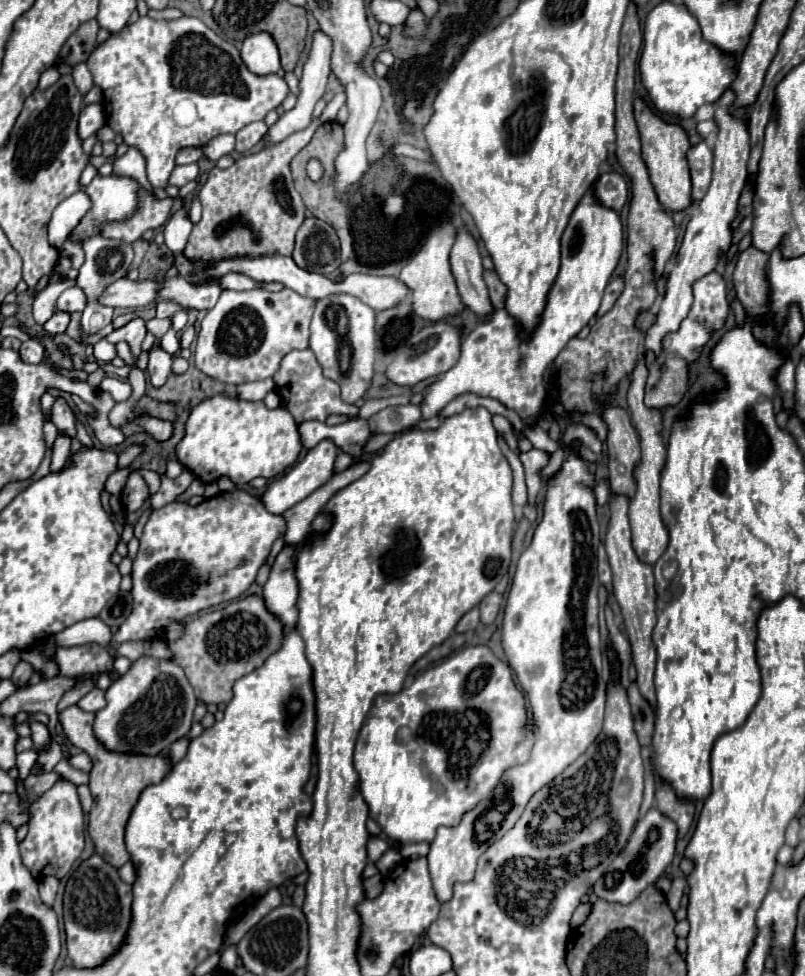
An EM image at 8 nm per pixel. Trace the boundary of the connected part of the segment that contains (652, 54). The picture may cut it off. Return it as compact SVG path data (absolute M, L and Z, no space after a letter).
M672 2L656 6L644 24L644 48L640 56L642 84L660 112L690 118L704 102L716 102L736 78L734 56L722 54L714 44L704 42L698 20Z

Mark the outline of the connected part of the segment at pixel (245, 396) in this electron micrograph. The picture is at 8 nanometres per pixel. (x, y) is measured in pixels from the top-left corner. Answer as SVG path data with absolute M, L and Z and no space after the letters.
M266 378L266 380L260 380L260 382L244 382L244 384L238 384L236 386L236 392L242 400L250 400L250 402L258 402L258 400L264 400L264 396L274 390L274 382L272 378Z

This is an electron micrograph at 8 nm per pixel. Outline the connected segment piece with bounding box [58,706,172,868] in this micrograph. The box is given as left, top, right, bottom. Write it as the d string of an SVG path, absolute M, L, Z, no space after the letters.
M70 706L64 712L58 714L58 720L64 728L66 738L80 750L84 750L92 760L90 770L90 792L94 798L94 806L90 810L90 822L88 822L88 834L96 844L96 852L104 856L112 866L120 868L124 862L130 860L126 846L124 846L124 828L130 818L130 812L140 796L140 792L148 784L158 784L170 770L170 758L166 754L146 756L146 754L124 754L124 752L112 752L104 744L100 744L94 736L92 724L94 714L84 712L78 706Z

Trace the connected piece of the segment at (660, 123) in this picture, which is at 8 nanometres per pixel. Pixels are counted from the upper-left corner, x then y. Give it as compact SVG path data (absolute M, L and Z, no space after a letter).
M642 98L634 100L634 116L640 132L640 142L642 142L642 158L650 172L650 180L654 184L658 200L662 202L662 206L666 206L672 212L684 210L692 202L690 172L686 160L686 154L690 150L690 140L686 130L680 124L666 124Z

